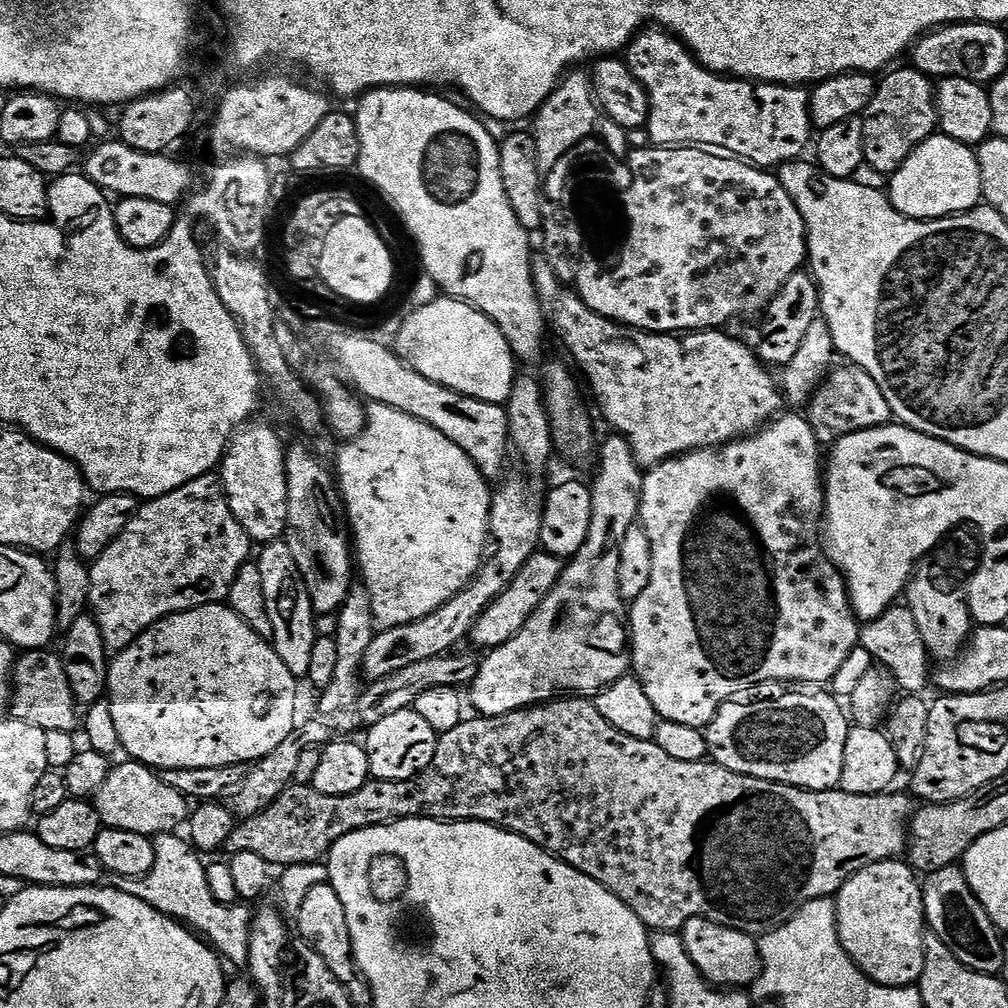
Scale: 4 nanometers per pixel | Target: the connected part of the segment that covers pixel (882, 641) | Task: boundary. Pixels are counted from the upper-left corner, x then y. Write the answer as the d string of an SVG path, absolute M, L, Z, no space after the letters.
M907 606L890 607L878 618L867 621L860 629L859 645L870 652L879 667L893 675L901 693L920 694L930 684L930 657L922 642L922 634L918 634L918 622L914 622L914 614Z

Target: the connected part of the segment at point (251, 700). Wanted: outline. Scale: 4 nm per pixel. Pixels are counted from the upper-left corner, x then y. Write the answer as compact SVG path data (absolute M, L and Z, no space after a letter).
M227 603L207 604L201 608L186 610L159 620L154 627L146 629L125 652L119 653L108 666L106 699L110 706L110 714L114 714L114 727L118 729L120 747L125 753L129 752L127 755L133 761L147 764L153 770L230 766L231 764L248 766L266 758L266 754L278 750L278 745L296 729L298 723L296 684L298 684L297 677L292 676L290 670L286 670L286 662L282 662L282 658L278 658L276 649L269 641L258 638L258 634L254 634L254 630L250 630L250 626L246 626L246 622L242 622L242 618L238 618L238 614L233 608L229 608Z

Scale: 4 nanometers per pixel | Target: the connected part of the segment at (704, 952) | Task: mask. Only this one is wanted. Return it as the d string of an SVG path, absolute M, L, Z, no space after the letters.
M705 916L690 918L682 929L684 945L698 970L709 984L720 990L744 990L760 979L760 945L757 937L742 930L710 922Z

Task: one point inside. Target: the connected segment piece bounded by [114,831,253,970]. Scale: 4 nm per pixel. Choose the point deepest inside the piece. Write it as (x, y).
(176, 886)

